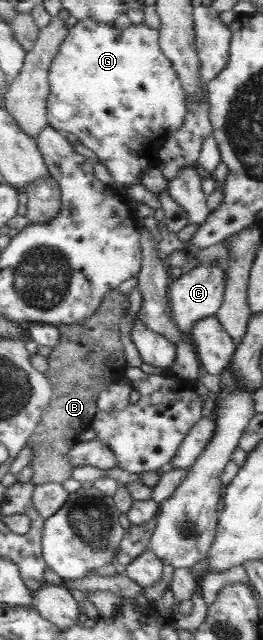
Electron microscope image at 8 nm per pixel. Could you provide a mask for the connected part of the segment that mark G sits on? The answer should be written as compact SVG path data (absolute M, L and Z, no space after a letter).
M96 19L78 20L77 24L71 28L70 35L62 44L60 54L56 56L52 70L50 72L50 82L52 95L49 97L49 124L58 130L74 133L79 140L88 148L92 149L99 157L116 182L122 185L142 183L144 174L151 168L160 165L161 150L170 140L173 134L179 132L186 124L188 113L191 112L188 107L188 95L184 89L183 79L180 78L179 71L176 70L175 63L168 58L161 46L161 29L150 28L145 24L131 24L126 29L118 29L114 23L104 23Z

